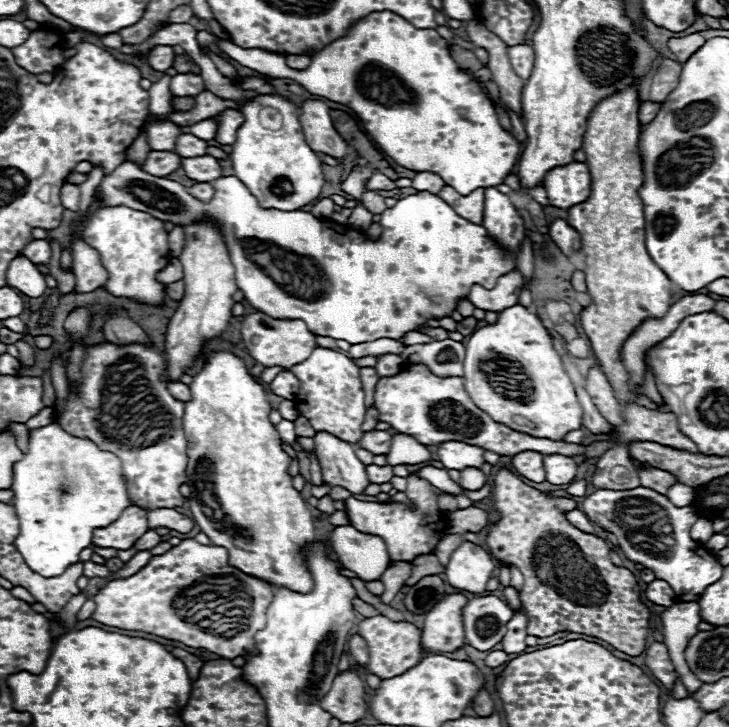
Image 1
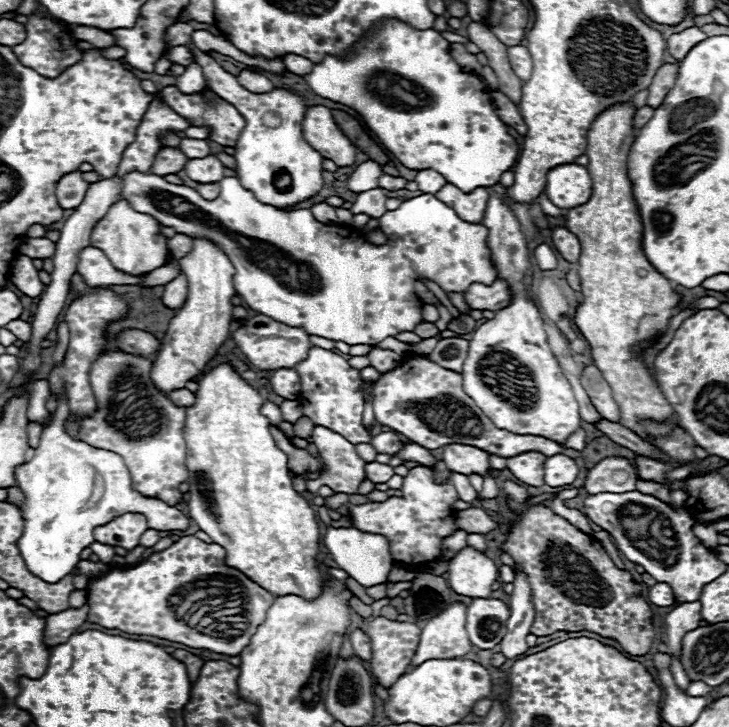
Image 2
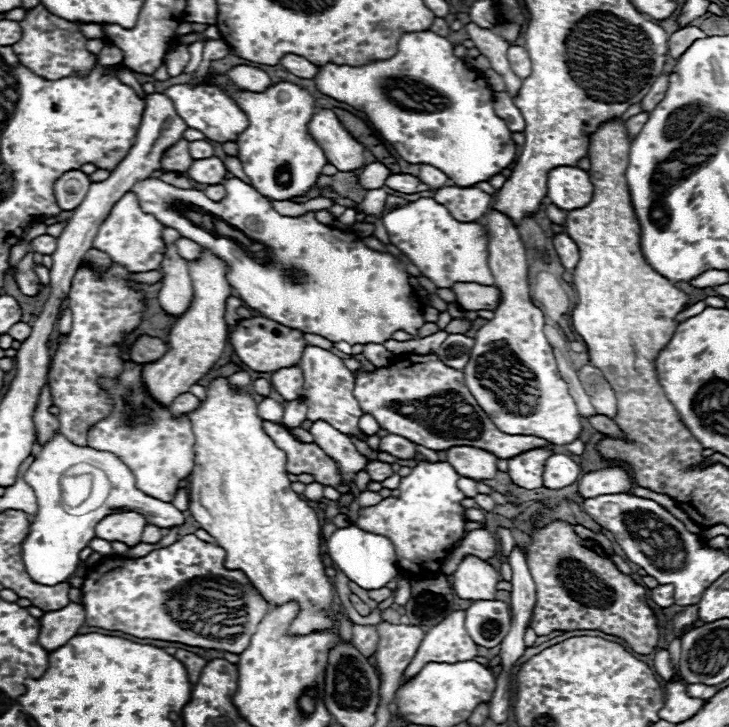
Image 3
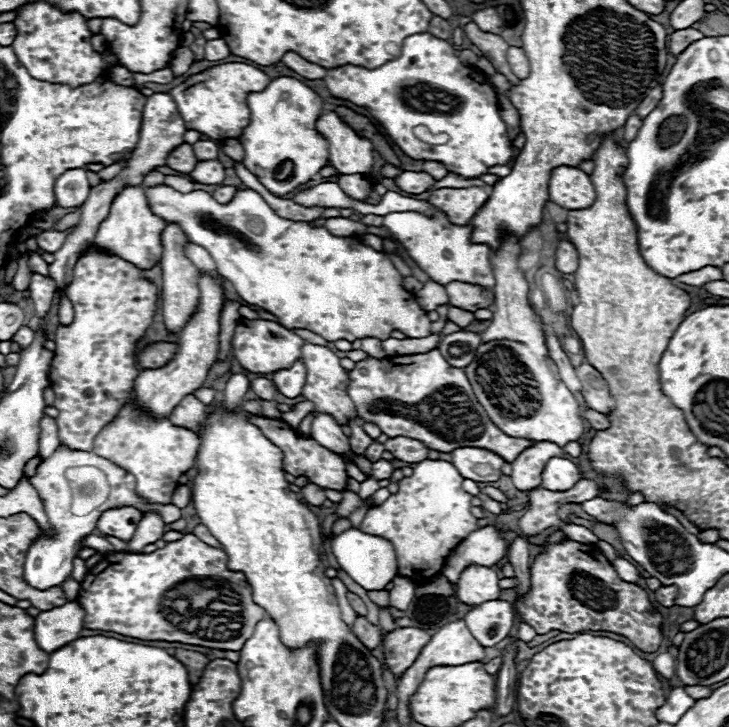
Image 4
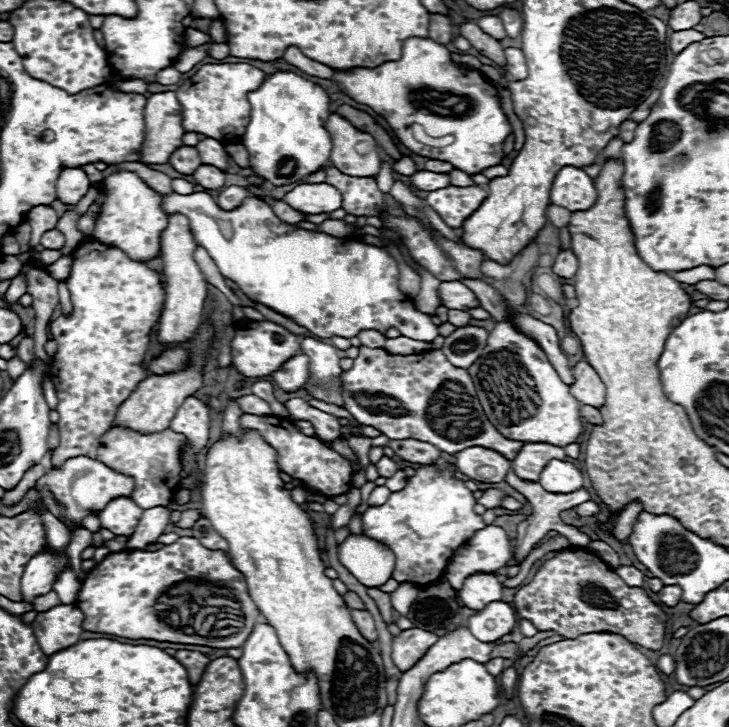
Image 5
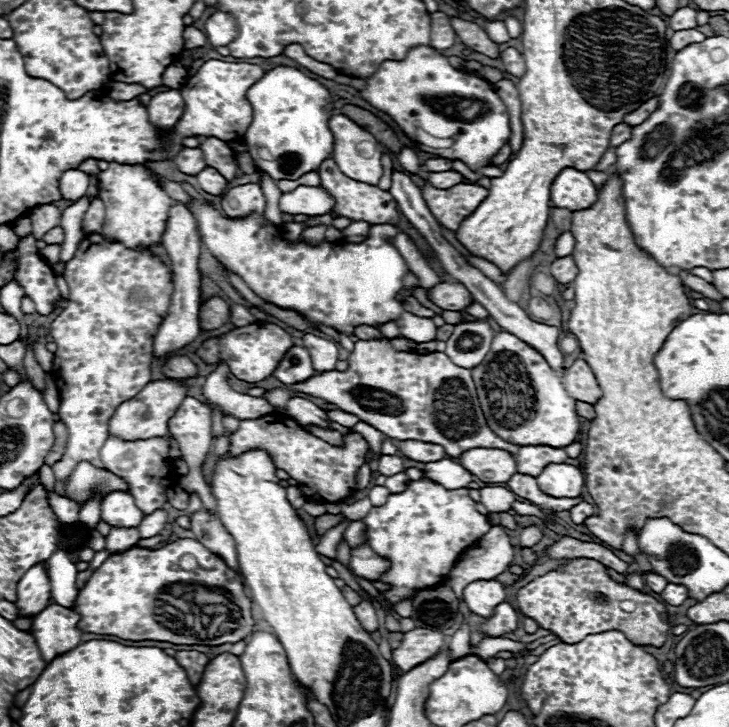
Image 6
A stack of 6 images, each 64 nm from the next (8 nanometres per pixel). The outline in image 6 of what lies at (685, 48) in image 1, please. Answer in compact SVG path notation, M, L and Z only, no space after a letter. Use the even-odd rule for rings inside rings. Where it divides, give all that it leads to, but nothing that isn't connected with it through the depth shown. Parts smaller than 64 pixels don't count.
M680 30L680 32L672 34L670 46L678 52L678 50L686 48L690 42L702 42L702 38L706 38L706 36L702 32L698 32L698 30Z

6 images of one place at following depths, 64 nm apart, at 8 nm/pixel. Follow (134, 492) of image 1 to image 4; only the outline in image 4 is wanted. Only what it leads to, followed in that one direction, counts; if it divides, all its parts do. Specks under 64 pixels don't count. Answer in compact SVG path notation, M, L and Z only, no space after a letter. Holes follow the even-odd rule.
M124 404L118 416L94 438L94 452L102 454L102 458L110 458L110 462L124 470L130 470L130 474L136 476L138 494L142 494L146 502L158 504L172 502L180 476L194 464L198 446L200 442L190 430L170 424L170 420L154 422L148 416L136 420L136 414L128 404Z

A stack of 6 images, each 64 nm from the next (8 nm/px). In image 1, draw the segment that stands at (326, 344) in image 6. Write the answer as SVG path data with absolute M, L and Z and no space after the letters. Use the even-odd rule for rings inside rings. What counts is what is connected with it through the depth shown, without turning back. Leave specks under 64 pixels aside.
M314 348L310 358L292 366L294 374L298 374L298 380L302 382L296 406L302 416L310 420L314 430L330 432L350 444L358 444L358 438L362 438L362 422L364 422L364 390L358 376L358 366L344 356L342 352L328 350L328 348Z

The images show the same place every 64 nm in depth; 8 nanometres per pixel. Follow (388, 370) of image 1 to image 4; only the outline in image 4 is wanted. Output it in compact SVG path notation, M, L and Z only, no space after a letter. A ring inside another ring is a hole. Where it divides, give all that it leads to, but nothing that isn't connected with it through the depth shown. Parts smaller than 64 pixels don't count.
M362 338L362 350L374 358L386 356L386 352L382 350L382 340L378 338Z

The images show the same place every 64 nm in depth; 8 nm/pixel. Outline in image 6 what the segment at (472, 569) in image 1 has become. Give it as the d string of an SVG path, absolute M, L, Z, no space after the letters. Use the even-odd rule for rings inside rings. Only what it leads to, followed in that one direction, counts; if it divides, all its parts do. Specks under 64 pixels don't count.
M476 580L464 590L466 606L470 608L470 612L482 618L490 618L490 614L494 614L494 606L498 606L498 602L504 600L506 600L504 584L496 580Z

